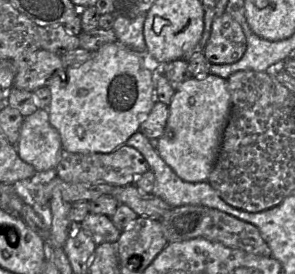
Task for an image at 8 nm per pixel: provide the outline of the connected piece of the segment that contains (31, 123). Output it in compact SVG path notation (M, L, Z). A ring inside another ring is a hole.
M38 109L24 118L16 148L19 157L32 165L36 173L55 169L63 149L58 131L49 122L47 109Z

